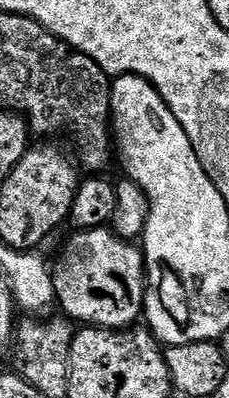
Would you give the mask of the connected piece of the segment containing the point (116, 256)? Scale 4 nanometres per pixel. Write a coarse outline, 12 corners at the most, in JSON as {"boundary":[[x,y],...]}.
{"boundary":[[111,227],[73,231],[51,269],[80,326],[128,330],[144,253]]}

